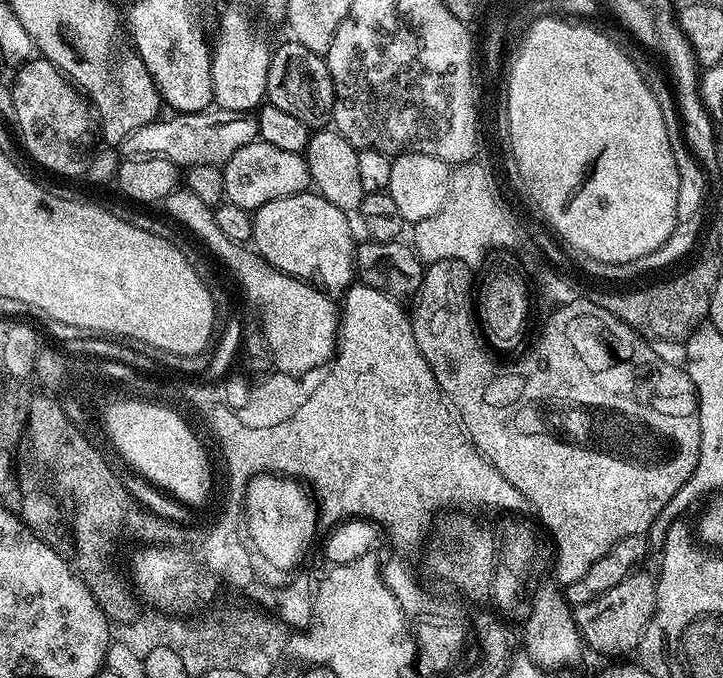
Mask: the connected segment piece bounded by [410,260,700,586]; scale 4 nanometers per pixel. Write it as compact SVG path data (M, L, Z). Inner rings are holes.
M439 260L425 267L424 281L414 300L414 303L416 303L416 313L413 311L410 316L412 329L414 330L414 342L418 342L418 350L422 350L422 358L426 358L430 370L434 370L434 378L438 382L438 386L443 390L448 403L452 405L456 415L460 417L460 422L464 425L464 431L467 439L471 440L473 449L479 452L483 459L489 460L498 470L498 474L502 474L502 478L506 478L506 482L510 482L510 486L518 486L518 490L522 490L524 497L531 501L536 507L535 515L537 517L540 516L541 520L541 522L539 520L539 523L546 529L548 536L549 534L552 535L550 540L554 545L554 573L558 575L562 583L567 586L570 582L578 582L578 578L582 578L582 574L586 574L586 570L590 570L590 566L594 562L598 562L598 558L602 558L602 554L606 554L610 550L610 546L622 542L622 538L645 535L648 527L654 522L654 518L658 518L658 514L662 514L662 506L666 506L666 502L670 502L670 498L674 498L674 494L678 494L678 490L682 490L682 486L690 478L690 474L694 474L696 463L698 462L698 454L700 453L700 399L696 397L694 382L683 367L675 368L670 361L663 360L663 358L652 349L655 347L653 347L645 337L634 331L630 326L623 324L618 318L614 318L614 314L610 314L607 310L603 309L602 306L596 305L590 298L584 298L584 300L583 298L577 298L568 305L562 305L555 310L549 311L548 321L545 322L544 329L540 332L540 337L533 342L532 349L530 349L521 360L512 360L509 364L503 364L503 362L500 361L503 359L501 359L493 349L488 347L488 341L484 339L481 329L478 327L478 321L474 311L474 276L472 280L472 272L474 272L473 265L467 264L466 262L458 262L457 260Z

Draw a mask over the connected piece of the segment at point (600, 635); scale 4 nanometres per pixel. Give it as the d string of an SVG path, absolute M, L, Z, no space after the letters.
M637 570L631 576L622 578L622 582L618 582L618 586L613 586L610 590L606 590L606 594L594 598L594 602L575 605L574 615L576 617L576 625L580 631L580 637L584 639L585 645L591 651L593 648L600 656L624 656L627 652L635 653L639 649L640 639L655 609L656 580L653 577L648 577L643 570Z

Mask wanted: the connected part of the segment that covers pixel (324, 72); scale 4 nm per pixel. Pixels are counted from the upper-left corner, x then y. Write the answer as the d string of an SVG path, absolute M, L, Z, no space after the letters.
M289 39L280 49L272 52L272 61L268 71L267 103L278 106L278 110L286 110L286 114L306 122L309 130L320 130L324 123L332 120L332 111L336 101L336 91L332 75L328 69L328 61L314 50L306 50L296 40Z

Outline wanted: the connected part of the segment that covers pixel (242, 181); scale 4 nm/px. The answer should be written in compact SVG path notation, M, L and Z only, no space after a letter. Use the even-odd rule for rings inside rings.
M259 138L242 146L242 150L237 150L234 158L226 161L222 167L227 203L242 206L251 213L255 213L257 208L266 206L266 202L309 191L312 183L307 159L301 153L281 150L280 147L270 146L270 142Z

